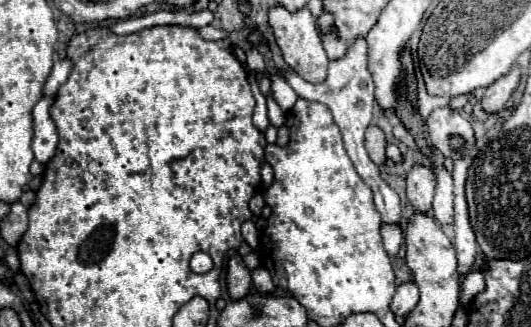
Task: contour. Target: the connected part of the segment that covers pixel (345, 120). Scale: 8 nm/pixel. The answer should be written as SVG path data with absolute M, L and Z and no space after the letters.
M359 39L355 41L347 55L343 59L337 59L337 61L331 61L329 63L329 75L323 83L319 85L313 85L313 83L307 83L305 79L301 79L297 73L285 73L289 85L297 91L299 97L307 99L307 101L317 101L317 103L323 103L329 107L329 111L333 113L333 121L337 123L337 127L341 129L341 135L343 135L343 143L345 143L345 149L347 149L347 155L349 159L353 161L359 177L371 187L373 191L373 201L375 201L375 207L377 211L381 213L381 219L383 223L387 225L399 225L401 221L401 205L399 205L399 195L383 181L381 173L379 173L379 167L369 159L367 151L365 151L365 145L363 145L363 135L365 135L365 129L369 127L369 121L371 121L371 113L373 113L373 79L371 79L371 73L367 71L367 43L365 39Z

